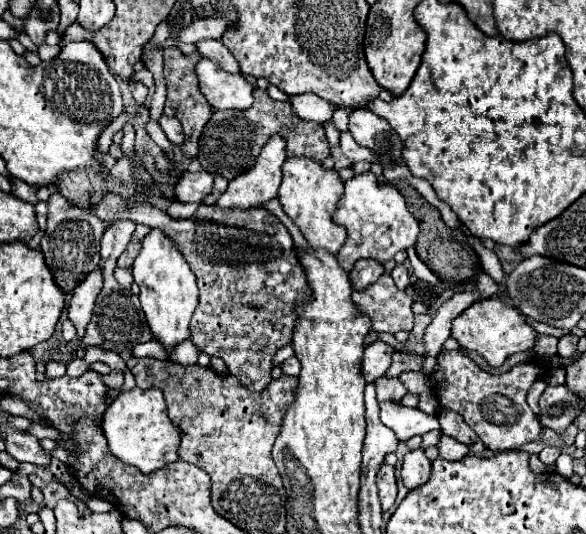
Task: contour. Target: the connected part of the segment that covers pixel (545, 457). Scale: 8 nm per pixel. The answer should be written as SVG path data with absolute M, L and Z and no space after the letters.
M546 446L538 456L540 456L540 460L546 464L546 466L554 466L556 464L556 458L560 456L560 448L558 446Z

